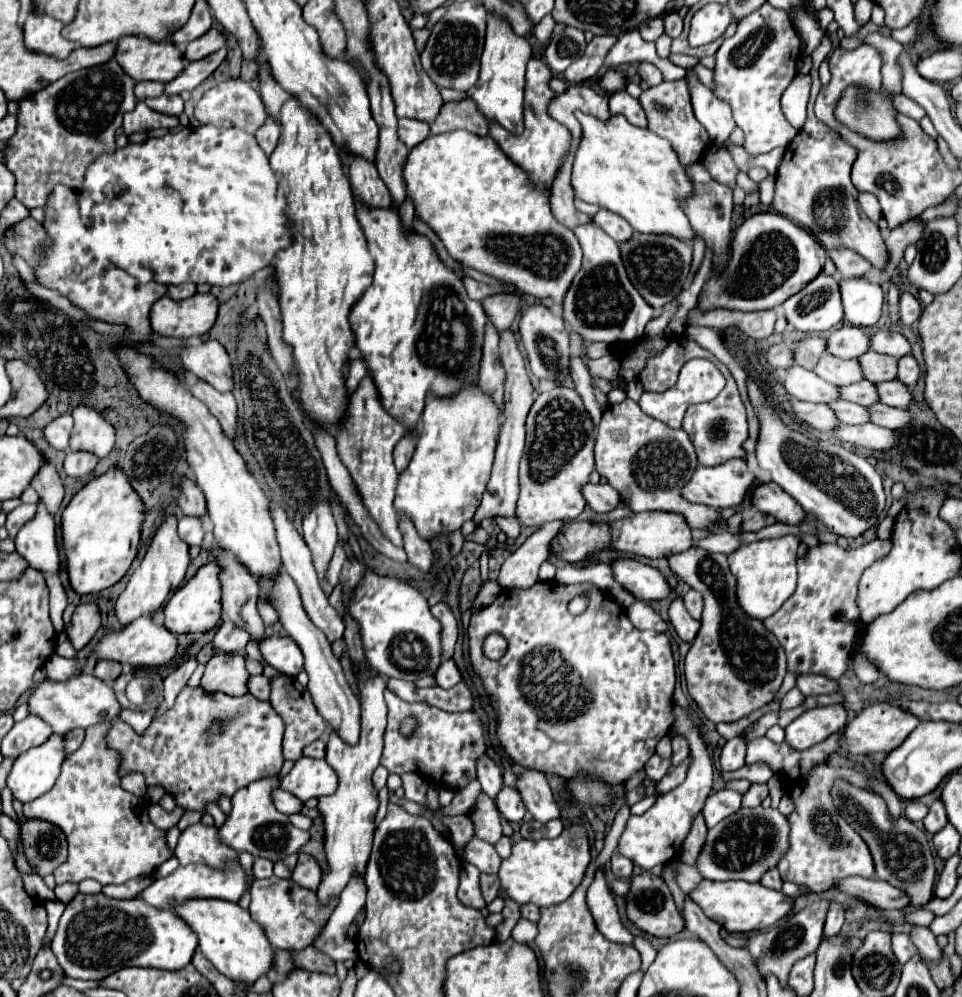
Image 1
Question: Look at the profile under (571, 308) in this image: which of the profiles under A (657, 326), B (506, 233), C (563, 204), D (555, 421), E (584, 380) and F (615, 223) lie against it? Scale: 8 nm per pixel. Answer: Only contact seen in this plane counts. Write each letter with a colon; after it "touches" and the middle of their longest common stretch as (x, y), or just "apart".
A: touches (647, 323)
B: touches (581, 265)
C: touches (582, 224)
D: apart
E: touches (578, 334)
F: touches (604, 231)

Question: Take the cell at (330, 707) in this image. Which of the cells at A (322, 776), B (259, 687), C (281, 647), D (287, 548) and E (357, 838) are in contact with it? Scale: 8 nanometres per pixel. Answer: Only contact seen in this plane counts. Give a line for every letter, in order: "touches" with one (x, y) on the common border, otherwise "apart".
A: apart
B: apart
C: touches (300, 649)
D: touches (304, 609)
E: touches (359, 729)

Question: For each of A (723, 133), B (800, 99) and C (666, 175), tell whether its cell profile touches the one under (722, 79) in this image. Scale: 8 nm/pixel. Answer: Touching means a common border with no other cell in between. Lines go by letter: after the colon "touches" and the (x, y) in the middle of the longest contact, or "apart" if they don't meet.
A: touches (728, 106)
B: touches (782, 109)
C: apart

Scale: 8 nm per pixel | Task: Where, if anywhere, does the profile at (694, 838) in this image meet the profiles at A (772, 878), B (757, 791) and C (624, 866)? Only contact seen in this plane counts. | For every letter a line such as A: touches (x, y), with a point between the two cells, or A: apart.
A: apart
B: apart
C: apart

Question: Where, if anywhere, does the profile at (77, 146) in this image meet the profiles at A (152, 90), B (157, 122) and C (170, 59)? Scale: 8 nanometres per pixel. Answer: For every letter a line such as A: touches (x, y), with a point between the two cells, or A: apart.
A: touches (136, 93)
B: touches (127, 112)
C: touches (124, 70)

